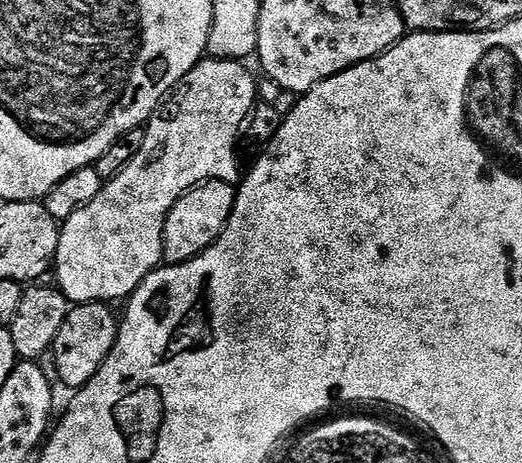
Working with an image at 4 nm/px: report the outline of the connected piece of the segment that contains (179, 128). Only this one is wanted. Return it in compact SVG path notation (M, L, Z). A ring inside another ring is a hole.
M204 58L195 68L184 77L181 84L170 93L168 99L159 107L158 111L150 117L145 125L146 133L144 134L144 146L140 146L140 154L136 154L136 158L132 158L132 162L128 162L128 166L120 174L116 174L116 178L105 181L103 183L100 194L96 194L96 198L92 198L92 202L88 202L88 206L84 206L80 210L76 210L76 214L72 214L72 218L68 218L62 225L58 234L58 249L54 255L53 271L58 272L58 281L56 287L59 292L65 294L66 299L71 305L76 304L97 304L99 302L114 302L110 300L125 301L140 286L140 282L144 282L144 278L148 278L148 274L153 272L155 268L163 263L163 244L165 242L165 222L169 216L169 212L186 192L190 192L193 188L208 180L222 180L224 183L237 185L240 180L240 172L238 176L238 131L243 131L244 125L251 119L252 113L256 107L258 96L258 84L254 81L252 73L246 69L245 63L236 60L215 60L213 58Z

